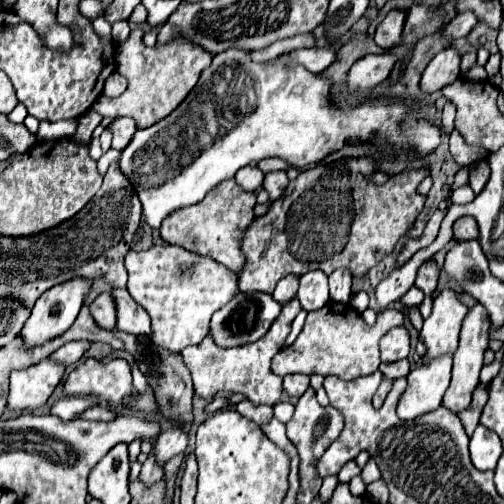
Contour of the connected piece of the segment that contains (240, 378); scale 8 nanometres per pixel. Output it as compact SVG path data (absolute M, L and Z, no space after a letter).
M293 298L291 302L285 304L281 316L271 324L269 332L257 342L249 342L235 348L223 348L223 346L217 346L213 336L209 334L201 340L201 344L185 348L185 364L193 376L195 394L201 398L213 398L217 392L227 392L227 394L241 392L255 406L277 404L283 394L283 386L281 386L281 376L271 372L271 358L283 348L285 338L291 332L291 322L299 312L301 312L301 304L297 298Z

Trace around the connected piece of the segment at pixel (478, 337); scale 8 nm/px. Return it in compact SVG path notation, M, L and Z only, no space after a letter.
M477 304L475 308L469 310L469 314L463 320L463 328L461 328L461 340L459 340L459 348L453 354L453 376L451 376L451 384L443 396L443 406L449 408L451 412L461 412L463 408L469 408L471 404L471 394L475 390L475 386L479 384L479 370L483 366L483 352L489 346L489 320L487 320L487 312L481 304Z

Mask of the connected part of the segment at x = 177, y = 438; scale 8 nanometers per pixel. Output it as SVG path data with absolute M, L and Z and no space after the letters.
M175 426L175 428L159 434L157 446L153 448L155 460L157 460L157 464L165 466L167 460L177 456L179 452L185 452L185 448L187 448L187 434L181 432L181 428Z

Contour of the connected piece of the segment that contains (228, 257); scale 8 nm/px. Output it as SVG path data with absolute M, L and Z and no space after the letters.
M227 180L225 184L213 188L213 192L209 192L205 200L201 200L201 204L195 204L193 208L183 208L181 212L173 212L173 216L169 216L165 224L161 224L161 236L169 244L179 244L185 250L195 250L197 254L211 254L217 262L233 268L233 272L241 272L243 256L239 250L239 234L255 218L255 204L255 192L245 192L241 186L237 186L235 180Z

